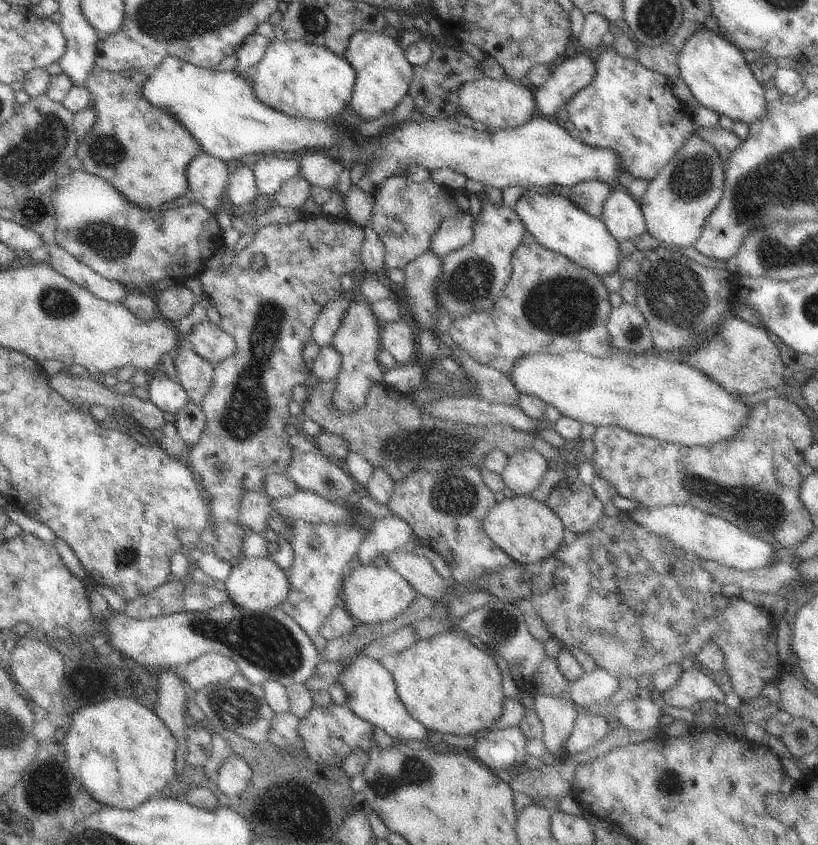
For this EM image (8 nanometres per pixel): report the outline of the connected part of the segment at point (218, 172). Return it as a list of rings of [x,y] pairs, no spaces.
[[[202,152],[188,164],[186,170],[189,194],[208,212],[227,208],[225,189],[230,175],[225,161]]]

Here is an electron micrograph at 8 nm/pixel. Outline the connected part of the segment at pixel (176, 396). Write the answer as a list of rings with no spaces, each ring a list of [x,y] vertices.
[[[158,371],[151,374],[149,379],[148,399],[163,413],[176,415],[189,404],[188,394],[178,380]]]

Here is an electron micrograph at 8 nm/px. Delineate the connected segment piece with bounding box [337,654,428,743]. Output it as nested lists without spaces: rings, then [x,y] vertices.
[[[356,654],[349,660],[345,670],[338,675],[337,681],[342,683],[348,694],[347,704],[349,708],[359,718],[384,730],[397,743],[408,743],[413,740],[425,742],[424,739],[427,738],[428,729],[413,717],[410,717],[410,714],[405,710],[404,704],[397,694],[397,687],[392,674],[381,663],[376,660],[372,661],[372,658]]]

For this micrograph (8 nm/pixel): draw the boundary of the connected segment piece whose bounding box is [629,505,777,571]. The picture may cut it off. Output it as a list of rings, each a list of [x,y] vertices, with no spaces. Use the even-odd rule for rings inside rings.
[[[690,506],[641,507],[632,513],[632,521],[643,525],[648,531],[680,547],[683,551],[693,553],[704,561],[714,561],[730,569],[754,571],[763,569],[776,555],[777,548],[764,539],[754,537],[747,531],[738,529],[725,519],[706,514]]]

